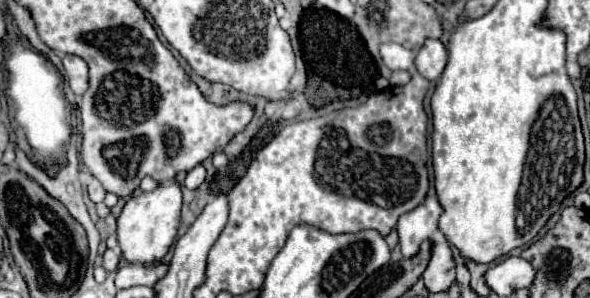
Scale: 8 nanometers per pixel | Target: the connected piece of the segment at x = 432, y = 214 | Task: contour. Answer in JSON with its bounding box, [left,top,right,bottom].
[396,196,442,258]

